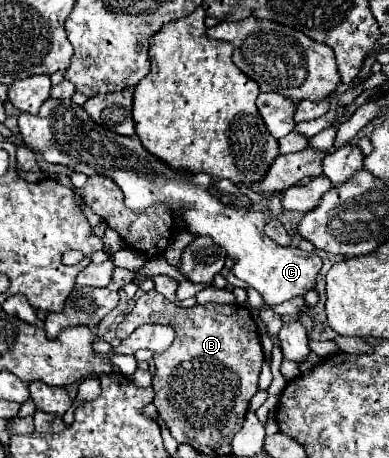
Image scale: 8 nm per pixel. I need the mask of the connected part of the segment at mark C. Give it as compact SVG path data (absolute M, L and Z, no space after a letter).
M48 98L38 114L22 112L18 116L18 128L24 144L40 154L48 164L64 164L72 170L84 172L86 176L110 176L122 188L128 208L142 212L150 204L162 202L172 210L180 210L192 234L212 236L228 256L236 258L232 274L260 292L268 306L304 296L308 290L316 288L318 268L322 266L320 256L314 252L302 252L294 246L284 248L274 244L264 234L264 214L246 210L248 198L238 190L238 186L230 184L230 180L214 180L208 174L174 172L170 166L148 154L138 136L126 138L106 132L72 100Z

